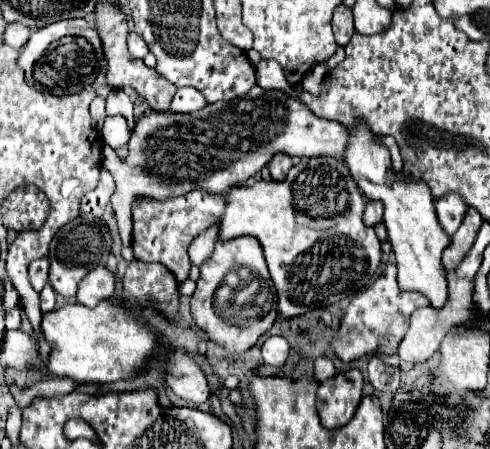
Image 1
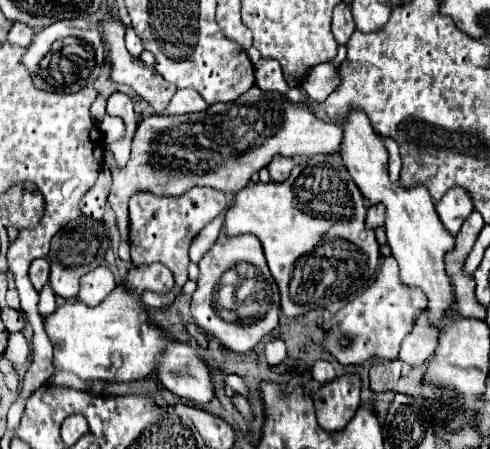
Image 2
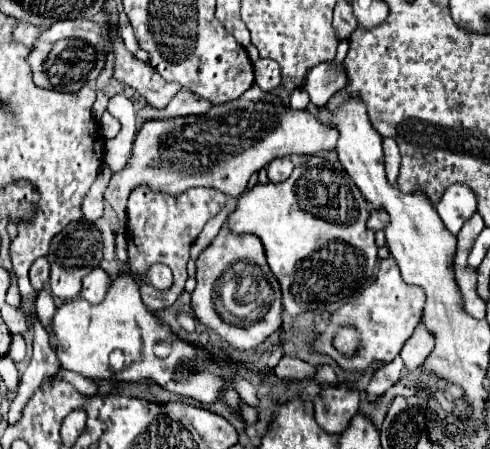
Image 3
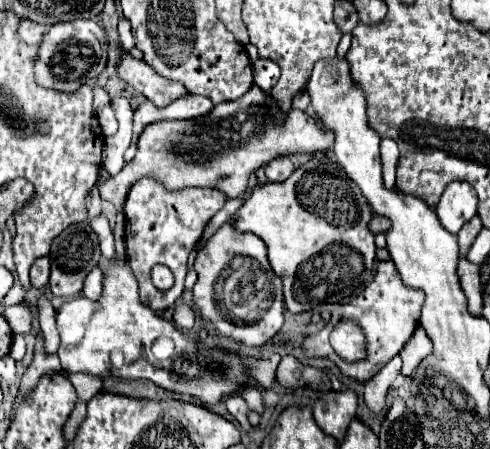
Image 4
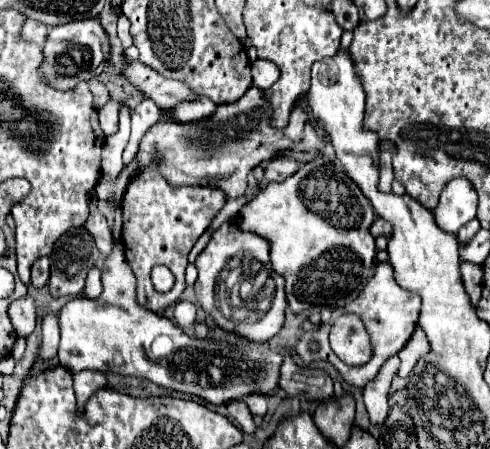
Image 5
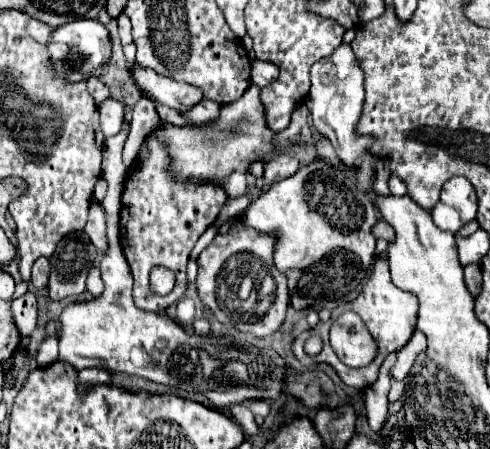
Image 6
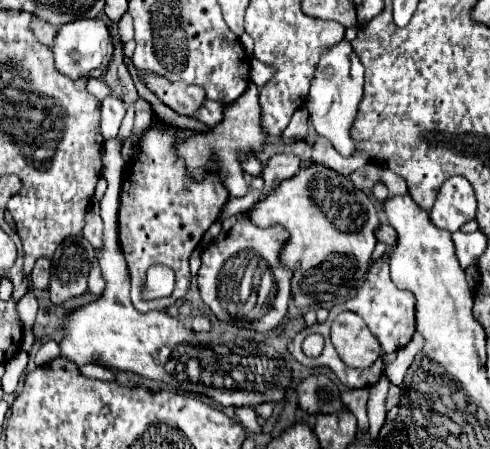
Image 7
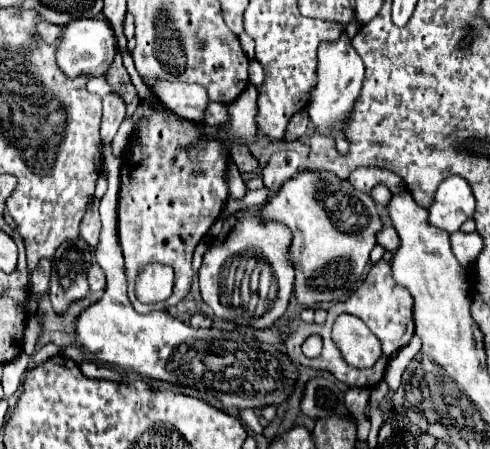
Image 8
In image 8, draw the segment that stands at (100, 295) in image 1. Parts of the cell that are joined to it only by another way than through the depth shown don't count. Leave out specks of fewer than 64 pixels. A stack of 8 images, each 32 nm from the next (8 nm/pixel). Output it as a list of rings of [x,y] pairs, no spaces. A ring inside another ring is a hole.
[[[92,264],[88,268],[88,284],[90,284],[90,290],[92,292],[98,292],[98,290],[104,290],[106,286],[106,276],[102,272],[102,268],[98,264]]]

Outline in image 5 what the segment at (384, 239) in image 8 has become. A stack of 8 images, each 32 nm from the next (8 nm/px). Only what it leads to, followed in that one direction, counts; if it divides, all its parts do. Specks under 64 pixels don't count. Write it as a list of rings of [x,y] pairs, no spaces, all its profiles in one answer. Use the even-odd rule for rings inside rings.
[[[376,218],[376,222],[372,224],[370,232],[372,232],[372,236],[384,236],[384,238],[390,238],[390,236],[392,236],[392,226],[390,226],[386,220]]]

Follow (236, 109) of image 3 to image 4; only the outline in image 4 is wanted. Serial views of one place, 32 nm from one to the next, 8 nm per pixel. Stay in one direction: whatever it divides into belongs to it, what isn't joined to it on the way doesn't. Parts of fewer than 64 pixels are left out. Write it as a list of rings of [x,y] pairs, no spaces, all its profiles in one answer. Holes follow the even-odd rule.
[[[252,86],[240,100],[214,106],[208,116],[194,120],[162,120],[150,124],[140,140],[132,162],[108,182],[100,184],[100,198],[114,204],[116,210],[124,208],[124,196],[128,184],[140,180],[140,176],[156,176],[166,188],[180,190],[186,186],[208,186],[222,190],[230,198],[238,198],[246,192],[248,176],[288,152],[314,154],[332,146],[332,132],[320,128],[314,118],[302,110],[288,112],[284,124],[276,124],[276,104],[258,86]]]

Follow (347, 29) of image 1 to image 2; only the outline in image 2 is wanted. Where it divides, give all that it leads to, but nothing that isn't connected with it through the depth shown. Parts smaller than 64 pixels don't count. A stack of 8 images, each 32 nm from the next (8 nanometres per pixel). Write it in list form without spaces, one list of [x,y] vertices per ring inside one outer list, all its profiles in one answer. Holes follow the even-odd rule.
[[[340,2],[336,8],[334,8],[334,20],[332,20],[332,30],[334,30],[334,38],[340,42],[340,44],[346,44],[352,36],[352,32],[356,30],[356,24],[354,24],[354,18],[352,18],[352,10],[348,4]]]

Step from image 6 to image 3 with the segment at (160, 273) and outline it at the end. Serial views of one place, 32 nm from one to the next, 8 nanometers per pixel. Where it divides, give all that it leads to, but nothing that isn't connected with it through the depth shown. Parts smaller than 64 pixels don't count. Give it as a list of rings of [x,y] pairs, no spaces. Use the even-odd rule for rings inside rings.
[[[154,264],[148,270],[148,280],[156,290],[168,290],[172,286],[172,282],[174,282],[172,280],[172,272],[162,264]]]

